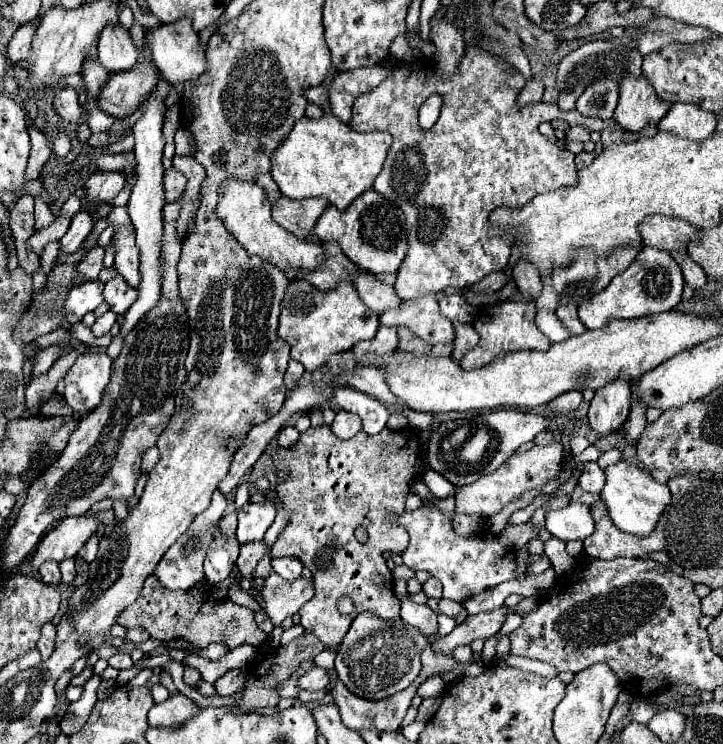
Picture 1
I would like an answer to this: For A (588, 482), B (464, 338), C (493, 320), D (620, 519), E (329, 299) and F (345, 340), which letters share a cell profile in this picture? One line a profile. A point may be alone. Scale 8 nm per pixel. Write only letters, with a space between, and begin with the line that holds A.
A
B
C
D
E F

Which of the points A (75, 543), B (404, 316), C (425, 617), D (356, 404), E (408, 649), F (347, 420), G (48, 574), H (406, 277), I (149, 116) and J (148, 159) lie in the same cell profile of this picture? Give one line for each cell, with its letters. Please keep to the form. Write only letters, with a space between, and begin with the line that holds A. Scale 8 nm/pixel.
A
B
C
D
E
F
G
H
I J

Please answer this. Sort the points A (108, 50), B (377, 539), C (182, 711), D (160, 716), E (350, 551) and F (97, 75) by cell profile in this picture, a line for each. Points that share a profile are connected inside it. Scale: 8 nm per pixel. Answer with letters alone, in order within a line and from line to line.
A
B E
C D
F

